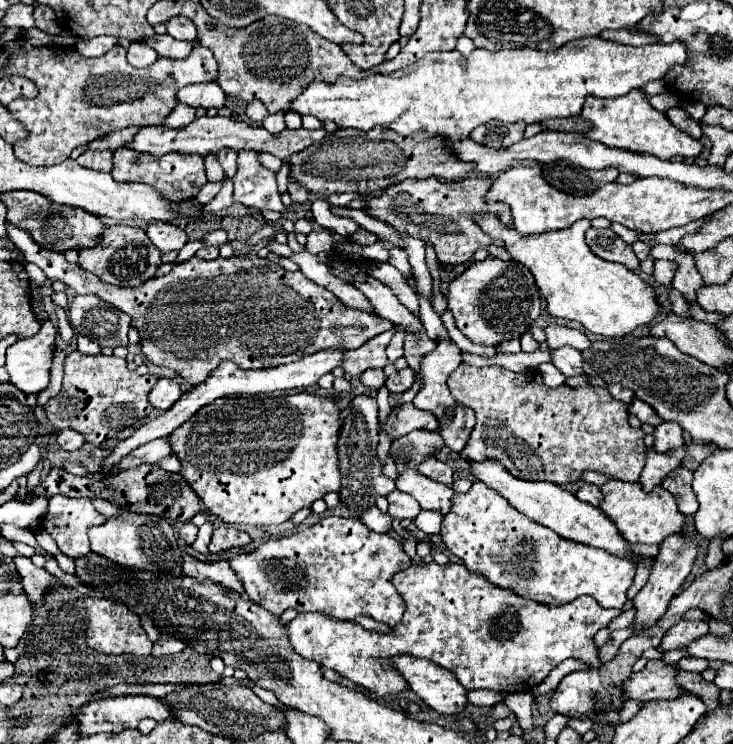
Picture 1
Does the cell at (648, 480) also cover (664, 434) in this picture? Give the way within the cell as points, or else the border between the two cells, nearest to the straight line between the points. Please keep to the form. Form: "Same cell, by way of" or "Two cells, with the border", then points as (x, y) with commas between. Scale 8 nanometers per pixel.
Two cells, with the border (654, 446), (654, 449), (656, 449), (656, 451), (659, 451), (660, 453), (665, 453), (666, 451), (671, 451), (672, 449), (677, 449), (685, 446)

